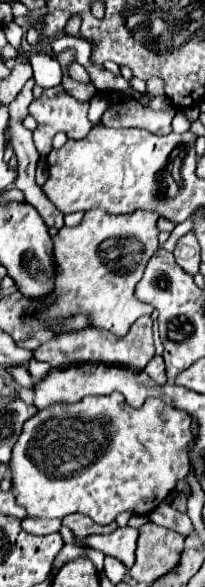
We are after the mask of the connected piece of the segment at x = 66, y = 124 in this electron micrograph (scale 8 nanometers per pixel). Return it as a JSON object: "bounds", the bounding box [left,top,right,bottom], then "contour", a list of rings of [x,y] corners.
{"bounds":[28,87,94,157],"contour":[[[62,87],[46,89],[40,99],[34,99],[28,111],[38,123],[34,131],[38,153],[42,157],[50,153],[50,141],[58,131],[64,131],[70,139],[84,139],[94,127],[86,117],[88,109],[88,102],[76,101]]]}

